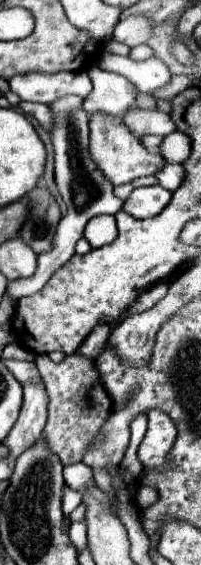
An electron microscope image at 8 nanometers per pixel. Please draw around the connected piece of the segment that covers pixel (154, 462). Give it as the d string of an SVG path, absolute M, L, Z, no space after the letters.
M150 409L146 417L148 429L138 447L138 459L148 469L160 469L166 465L166 455L176 441L176 425L158 409Z

